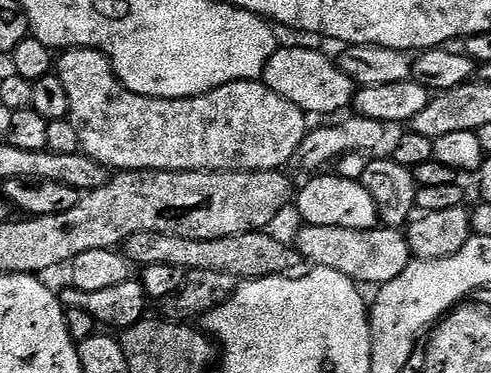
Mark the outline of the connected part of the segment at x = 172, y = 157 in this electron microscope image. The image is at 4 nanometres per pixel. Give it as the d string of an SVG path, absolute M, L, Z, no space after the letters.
M76 47L67 49L57 59L57 76L64 83L65 91L71 102L70 122L75 122L75 131L79 134L79 143L82 154L97 160L108 169L120 171L277 171L286 168L291 158L300 154L301 148L309 138L309 126L307 127L308 112L302 111L297 105L293 105L285 97L273 93L267 84L262 81L246 79L240 83L230 83L224 87L213 89L207 95L198 95L192 99L154 99L133 93L115 76L115 67L111 60L102 51L90 51L88 47Z

